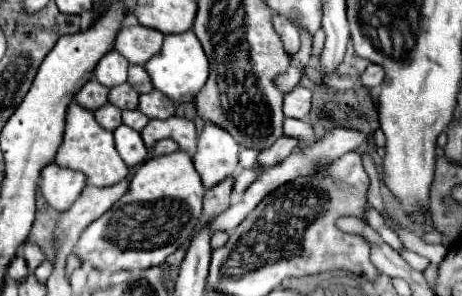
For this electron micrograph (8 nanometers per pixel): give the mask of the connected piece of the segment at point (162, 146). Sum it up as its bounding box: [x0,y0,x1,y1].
[153,139,179,155]

